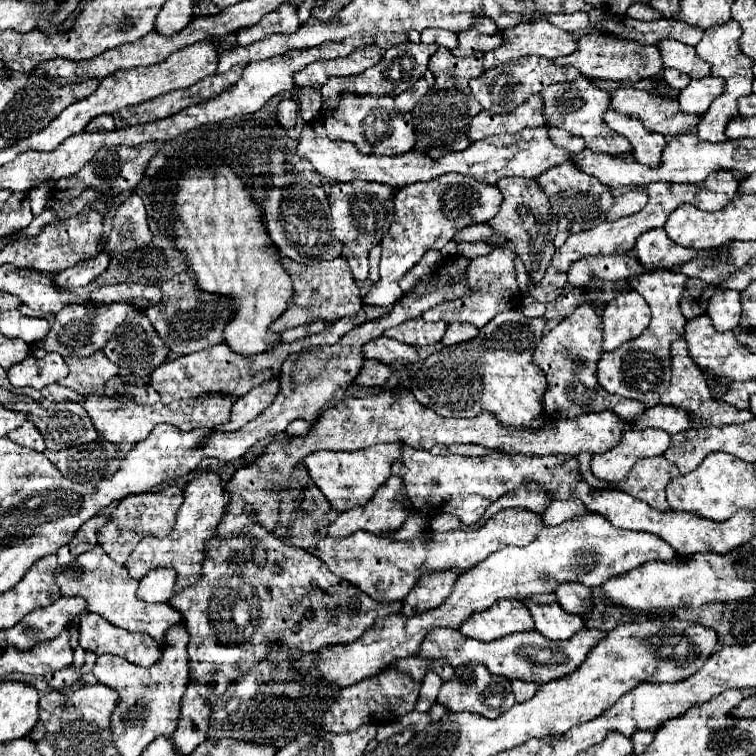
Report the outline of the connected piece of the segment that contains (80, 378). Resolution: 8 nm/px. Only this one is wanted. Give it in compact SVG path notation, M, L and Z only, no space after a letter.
M95 351L89 357L65 357L65 363L69 367L69 375L59 383L75 391L83 391L83 395L103 395L105 381L117 375L117 365L101 351Z

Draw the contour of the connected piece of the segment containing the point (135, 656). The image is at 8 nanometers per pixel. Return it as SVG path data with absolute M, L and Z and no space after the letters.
M89 611L83 613L79 621L79 645L97 655L119 655L139 667L151 667L161 653L149 635L123 631L121 627L107 623L101 615Z

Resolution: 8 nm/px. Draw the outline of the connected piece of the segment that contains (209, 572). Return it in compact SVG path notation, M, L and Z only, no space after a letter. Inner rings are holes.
M251 525L251 533L267 547L267 565L255 567L251 551L243 539L223 543L213 537L207 541L209 559L203 563L201 579L187 587L187 595L195 603L187 603L185 627L189 631L189 685L181 703L181 719L173 733L173 741L183 755L189 755L207 737L209 713L215 693L223 693L229 683L241 679L259 661L275 653L275 647L299 647L317 651L327 645L351 643L363 635L379 617L395 613L391 605L379 603L369 595L359 595L359 615L343 615L339 603L343 595L357 591L351 583L331 575L325 563L309 551L285 545L279 537L259 531ZM277 561L281 571L275 575L271 563Z

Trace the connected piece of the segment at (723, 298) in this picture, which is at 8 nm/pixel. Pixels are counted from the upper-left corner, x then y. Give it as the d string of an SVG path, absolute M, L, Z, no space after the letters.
M717 289L711 297L709 311L707 311L715 331L733 331L739 327L741 319L741 303L739 303L739 291L731 289Z

